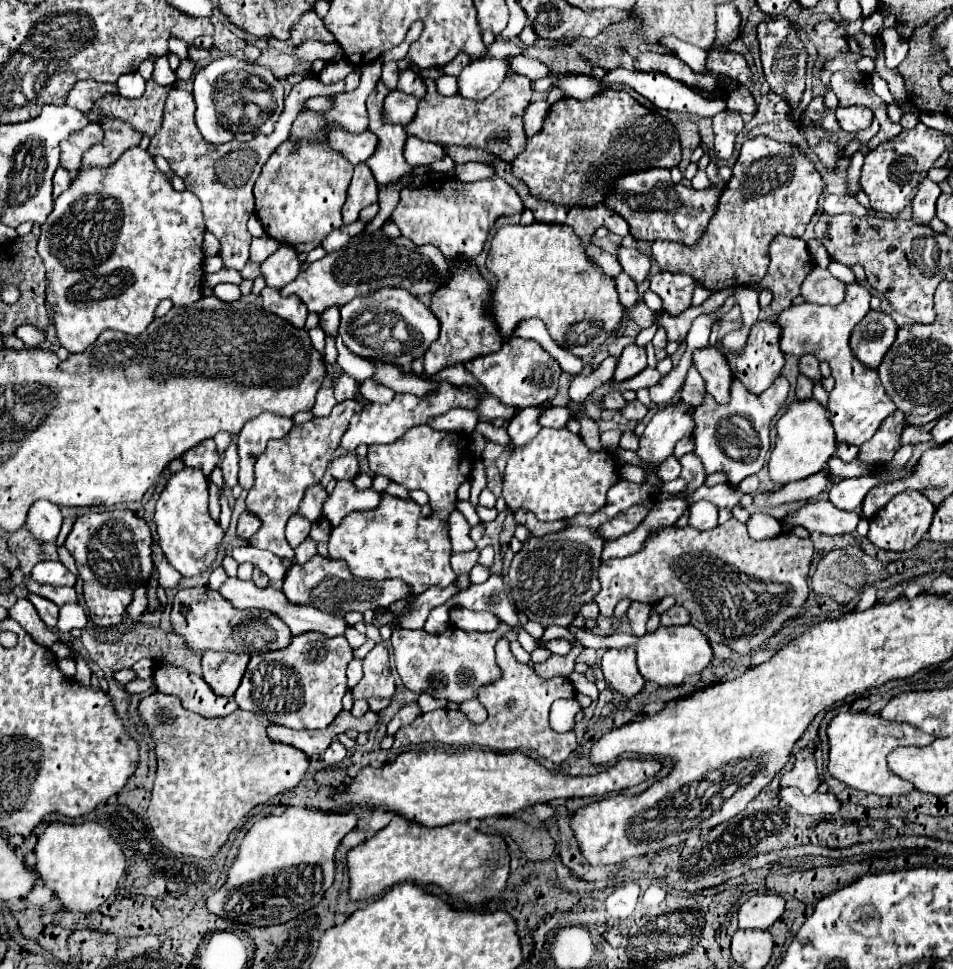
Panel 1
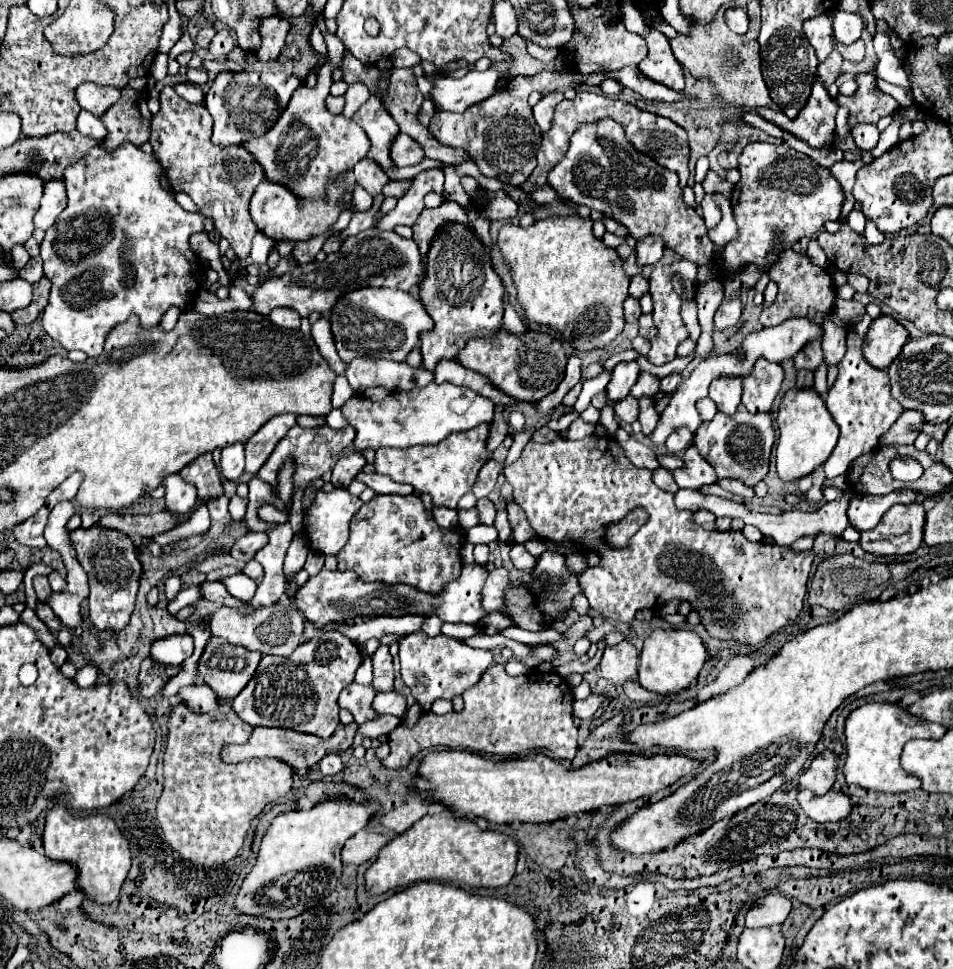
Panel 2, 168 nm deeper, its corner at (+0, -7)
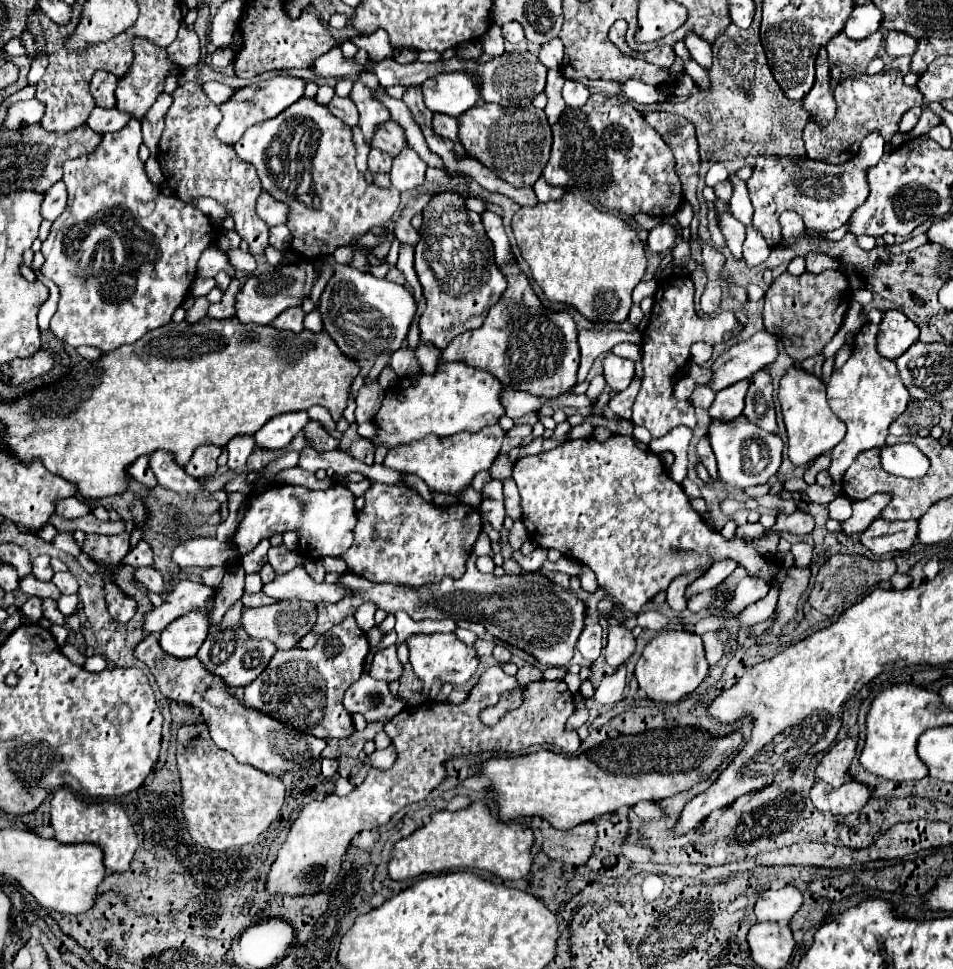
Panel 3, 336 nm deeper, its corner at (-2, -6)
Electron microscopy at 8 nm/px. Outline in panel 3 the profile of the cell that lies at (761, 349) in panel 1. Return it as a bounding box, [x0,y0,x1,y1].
[744,370,776,432]

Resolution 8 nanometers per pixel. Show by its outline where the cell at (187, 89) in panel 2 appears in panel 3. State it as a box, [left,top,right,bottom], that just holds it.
[202,82,234,104]

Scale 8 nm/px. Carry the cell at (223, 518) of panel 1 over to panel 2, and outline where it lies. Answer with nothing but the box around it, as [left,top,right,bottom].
[180,453,224,501]

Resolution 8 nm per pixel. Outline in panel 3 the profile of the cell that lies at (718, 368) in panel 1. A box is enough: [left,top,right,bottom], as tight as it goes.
[708,380,748,420]

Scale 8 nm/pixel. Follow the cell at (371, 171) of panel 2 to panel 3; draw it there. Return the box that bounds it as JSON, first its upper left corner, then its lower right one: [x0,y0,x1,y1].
[368,148,392,174]

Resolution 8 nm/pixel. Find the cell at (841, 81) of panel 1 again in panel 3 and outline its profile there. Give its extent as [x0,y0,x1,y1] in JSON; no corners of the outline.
[804,70,922,164]

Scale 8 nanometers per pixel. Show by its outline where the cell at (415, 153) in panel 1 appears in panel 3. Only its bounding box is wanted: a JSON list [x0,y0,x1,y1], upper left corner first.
[372,120,408,158]

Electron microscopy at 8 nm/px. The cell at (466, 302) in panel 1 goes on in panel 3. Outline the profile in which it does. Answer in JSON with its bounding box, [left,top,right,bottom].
[414,192,508,350]

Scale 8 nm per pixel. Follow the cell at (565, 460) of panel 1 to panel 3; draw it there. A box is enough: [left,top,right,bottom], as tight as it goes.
[514,436,810,636]

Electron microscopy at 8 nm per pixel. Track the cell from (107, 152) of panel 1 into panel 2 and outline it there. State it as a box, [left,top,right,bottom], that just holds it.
[102,79,152,149]

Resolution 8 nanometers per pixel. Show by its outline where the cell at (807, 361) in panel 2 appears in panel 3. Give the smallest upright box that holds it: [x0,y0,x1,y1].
[764,270,852,362]

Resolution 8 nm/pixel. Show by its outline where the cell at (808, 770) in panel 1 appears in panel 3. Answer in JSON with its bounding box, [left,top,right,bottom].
[816,738,856,788]

